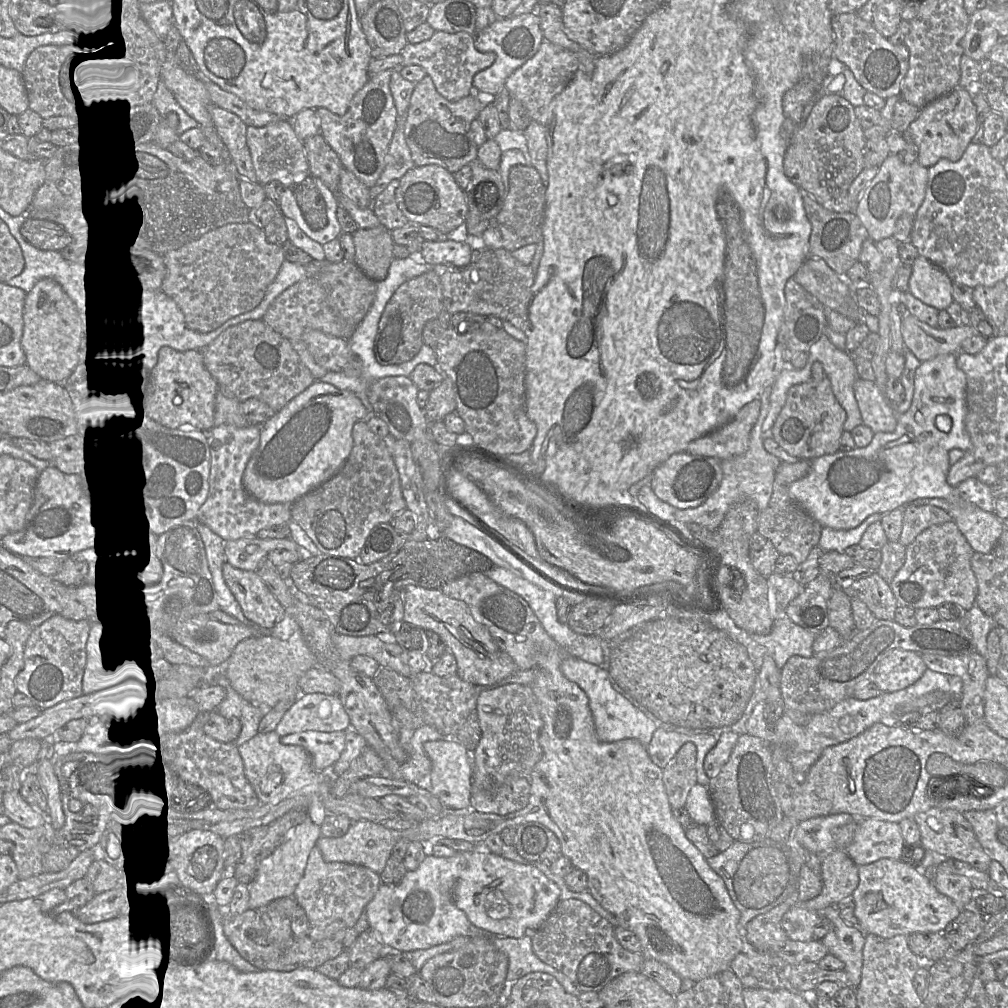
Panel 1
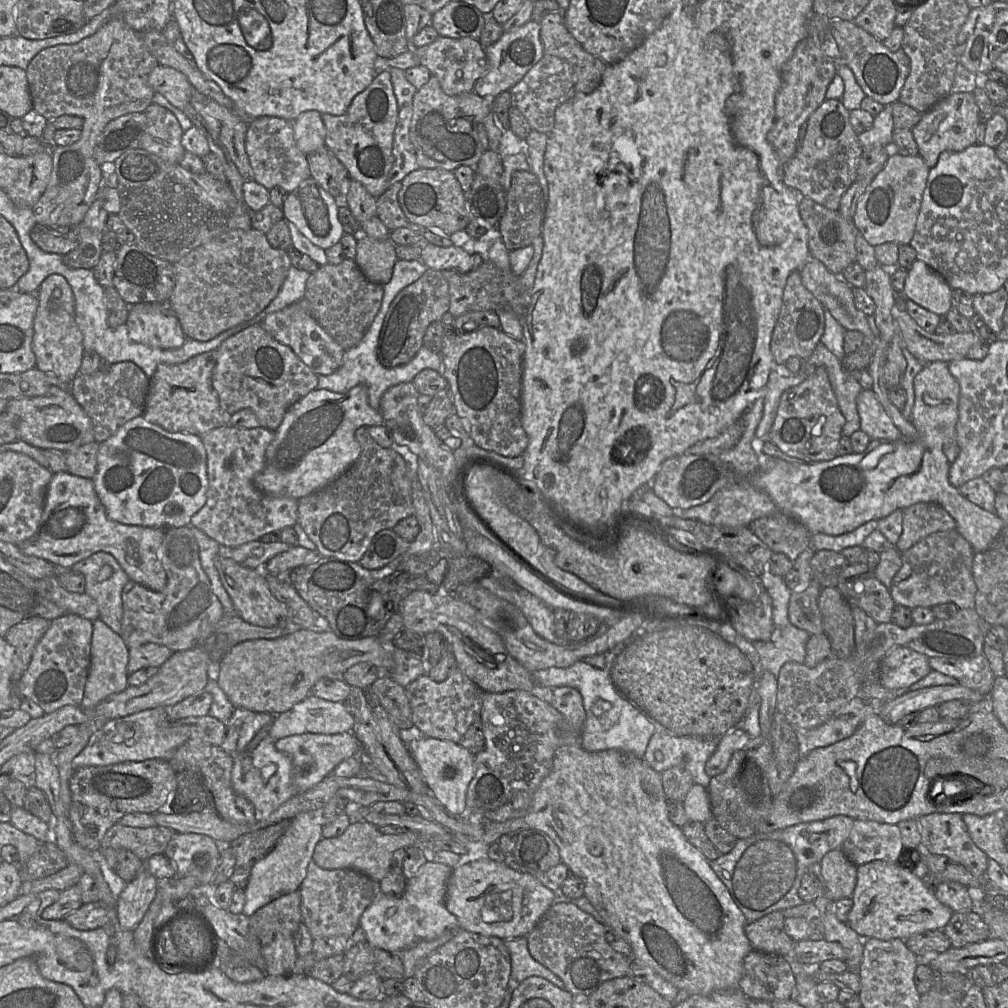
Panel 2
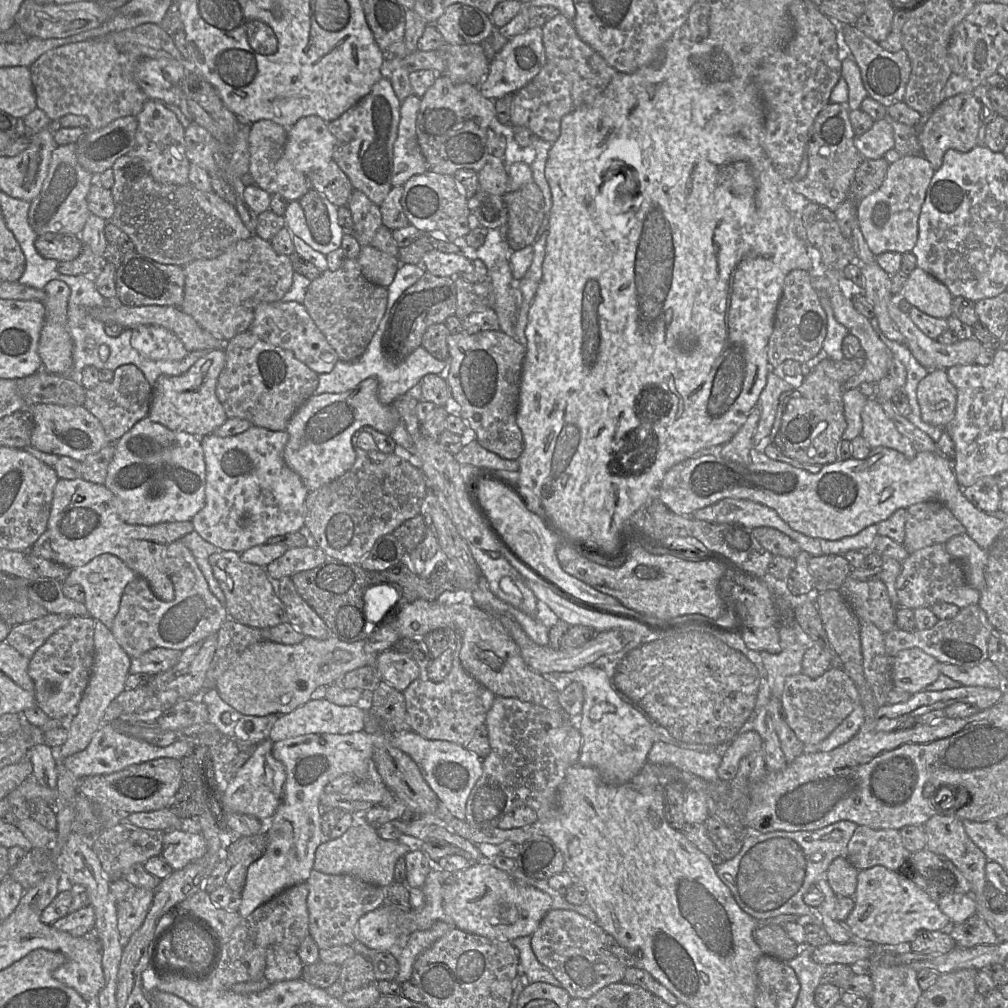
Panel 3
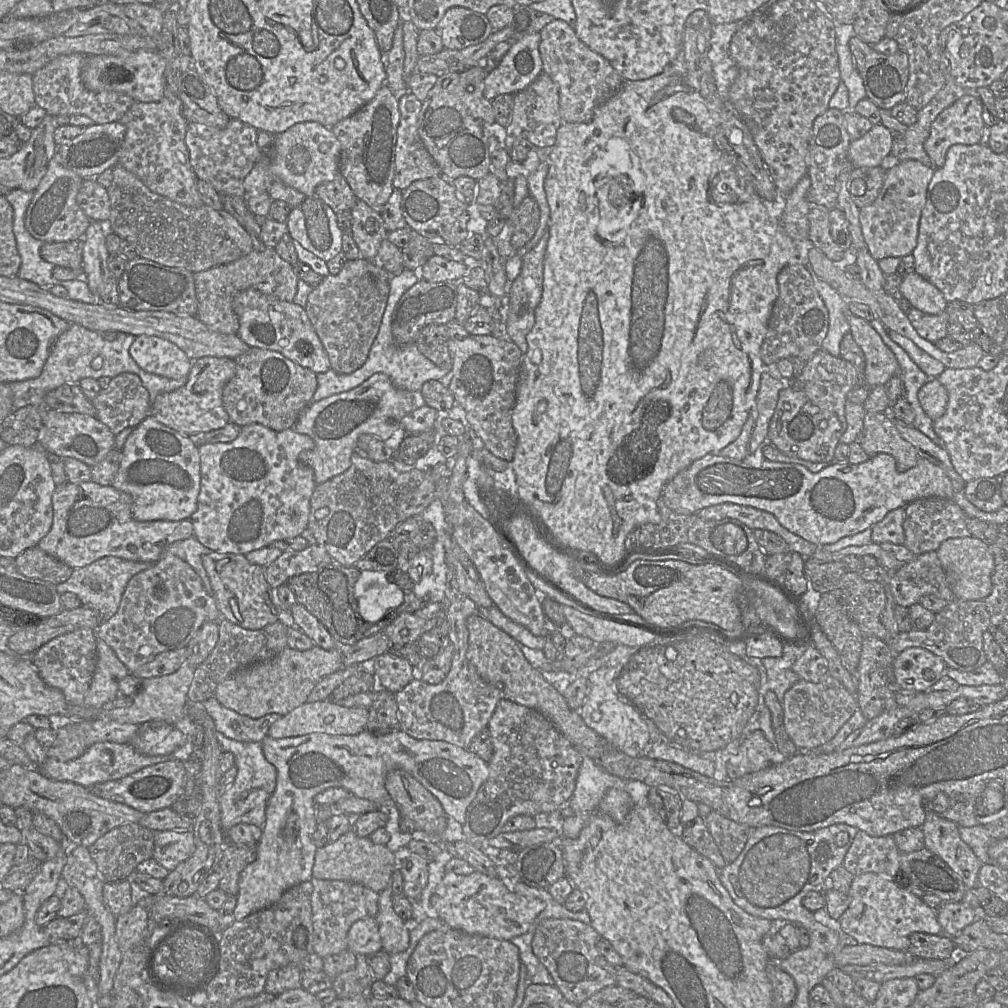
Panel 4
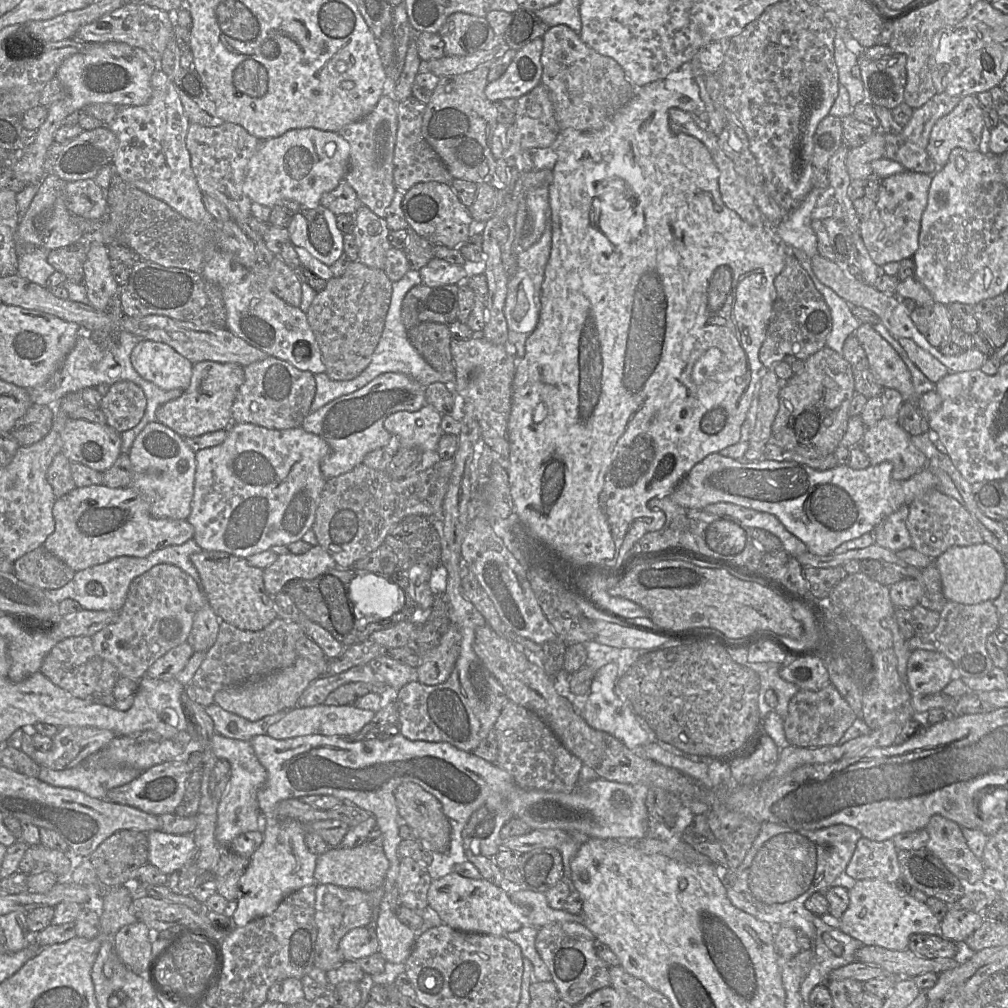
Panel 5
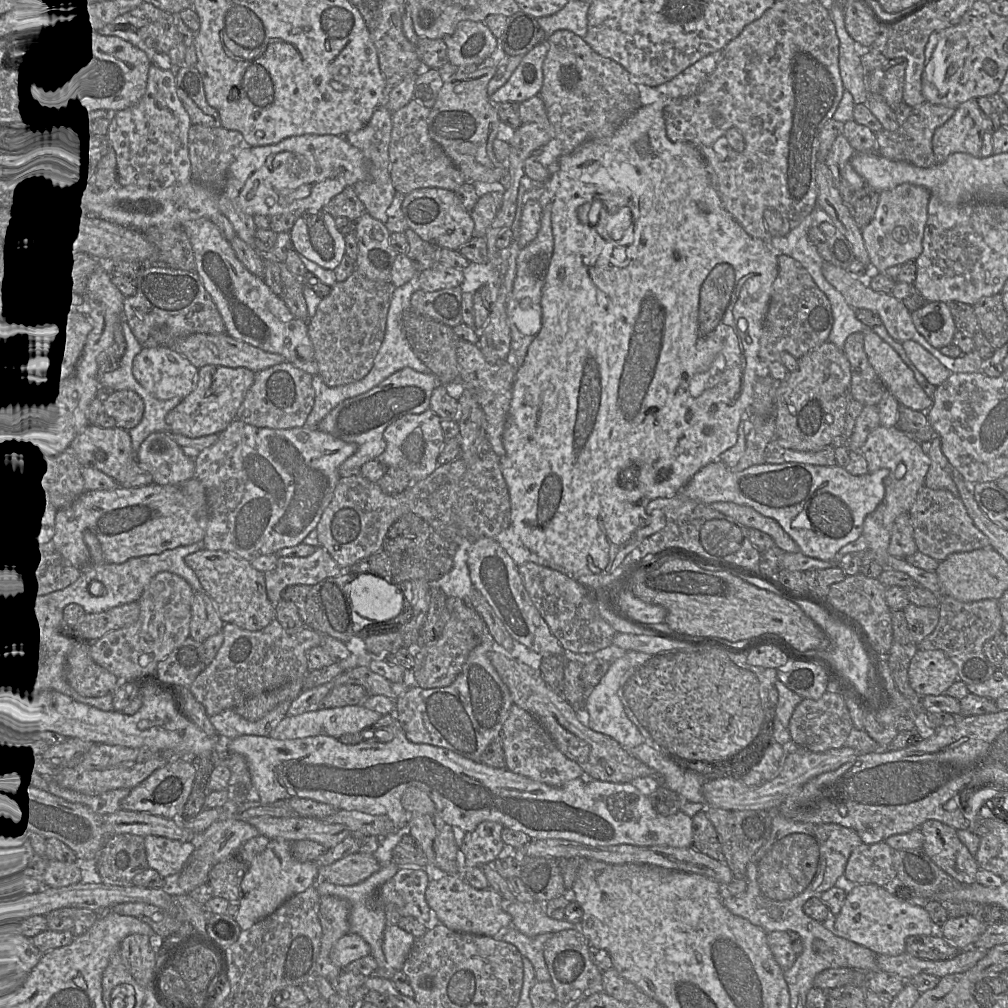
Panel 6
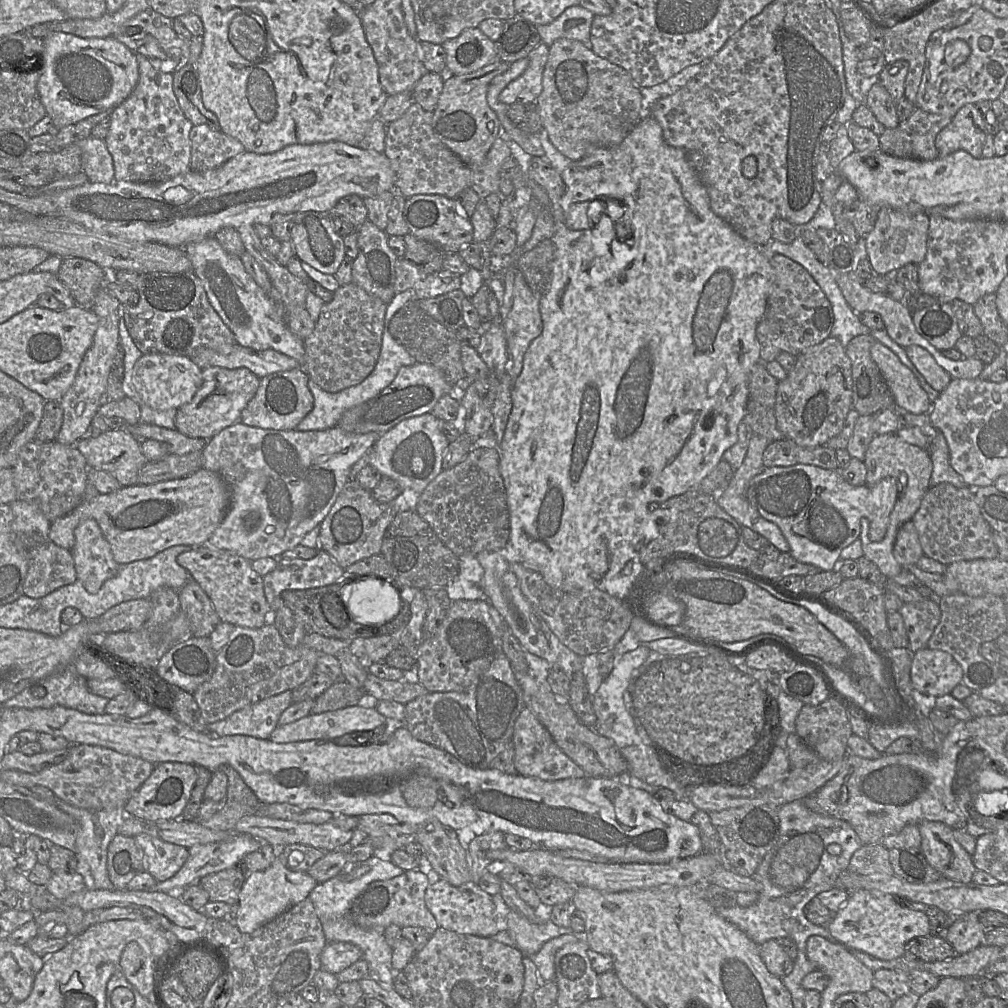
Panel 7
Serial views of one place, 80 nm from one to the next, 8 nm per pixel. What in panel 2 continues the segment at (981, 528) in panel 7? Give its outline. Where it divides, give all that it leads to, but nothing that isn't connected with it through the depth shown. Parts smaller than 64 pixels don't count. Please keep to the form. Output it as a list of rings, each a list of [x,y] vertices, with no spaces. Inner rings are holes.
[[[916,503],[903,510],[903,531],[895,547],[905,552],[928,535],[956,529],[953,517],[935,503]]]

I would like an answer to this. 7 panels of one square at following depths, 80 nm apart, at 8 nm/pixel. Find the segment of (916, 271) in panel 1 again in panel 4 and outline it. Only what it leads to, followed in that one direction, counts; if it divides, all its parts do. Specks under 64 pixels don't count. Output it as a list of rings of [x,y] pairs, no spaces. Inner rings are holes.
[[[915,271],[903,278],[899,294],[906,298],[912,307],[927,314],[940,314],[946,310],[949,303],[936,286]]]

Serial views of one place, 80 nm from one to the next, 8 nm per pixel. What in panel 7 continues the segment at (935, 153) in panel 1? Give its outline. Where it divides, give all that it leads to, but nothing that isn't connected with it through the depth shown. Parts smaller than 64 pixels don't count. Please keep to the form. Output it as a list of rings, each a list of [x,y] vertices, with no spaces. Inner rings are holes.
[[[975,104],[961,107],[951,122],[936,136],[939,156],[947,156],[958,150],[968,152],[974,158],[982,158],[987,130],[981,113]]]

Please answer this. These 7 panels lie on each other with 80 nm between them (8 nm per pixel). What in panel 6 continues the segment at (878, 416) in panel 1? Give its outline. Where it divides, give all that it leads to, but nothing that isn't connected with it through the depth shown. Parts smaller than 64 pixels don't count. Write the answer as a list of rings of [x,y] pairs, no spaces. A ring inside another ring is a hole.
[[[879,425],[869,434],[860,451],[867,461],[868,472],[875,472],[882,468],[889,470],[889,475],[884,479],[884,498],[876,509],[866,516],[862,528],[862,536],[868,543],[868,549],[876,554],[875,561],[880,564],[884,561],[885,554],[888,554],[887,549],[896,518],[909,512],[918,491],[924,486],[930,460],[926,445],[907,435],[897,425],[892,427]],[[898,465],[906,467],[906,473],[902,478],[895,476]]]

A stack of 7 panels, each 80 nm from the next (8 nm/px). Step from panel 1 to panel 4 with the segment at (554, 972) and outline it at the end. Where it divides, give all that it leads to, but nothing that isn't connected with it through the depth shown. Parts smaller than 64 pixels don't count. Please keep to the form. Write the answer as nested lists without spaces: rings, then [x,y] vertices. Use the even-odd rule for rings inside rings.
[[[533,924],[527,933],[516,936],[510,941],[518,947],[520,961],[527,968],[527,978],[531,983],[555,985],[553,977],[533,952],[532,940],[535,929],[536,926]]]

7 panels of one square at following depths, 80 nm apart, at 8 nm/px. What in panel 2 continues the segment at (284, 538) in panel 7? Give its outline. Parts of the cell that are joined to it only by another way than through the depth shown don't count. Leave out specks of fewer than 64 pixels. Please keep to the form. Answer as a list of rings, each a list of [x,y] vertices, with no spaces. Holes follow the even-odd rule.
[[[223,424],[200,437],[207,454],[207,500],[191,517],[191,526],[222,546],[235,548],[297,523],[298,499],[273,497],[254,485],[255,476],[265,466],[265,452],[274,431],[260,426],[247,429]]]

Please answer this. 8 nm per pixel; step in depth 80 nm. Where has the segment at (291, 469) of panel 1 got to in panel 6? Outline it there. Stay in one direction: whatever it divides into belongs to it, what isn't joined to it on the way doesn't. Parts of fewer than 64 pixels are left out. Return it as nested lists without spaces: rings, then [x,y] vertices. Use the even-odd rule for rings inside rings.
[[[403,368],[366,393],[346,399],[333,408],[316,428],[344,442],[357,445],[356,452],[340,465],[340,477],[360,474],[361,467],[366,462],[382,454],[386,448],[383,436],[386,428],[405,415],[421,414],[429,409],[431,394],[438,385],[442,384],[432,373]]]

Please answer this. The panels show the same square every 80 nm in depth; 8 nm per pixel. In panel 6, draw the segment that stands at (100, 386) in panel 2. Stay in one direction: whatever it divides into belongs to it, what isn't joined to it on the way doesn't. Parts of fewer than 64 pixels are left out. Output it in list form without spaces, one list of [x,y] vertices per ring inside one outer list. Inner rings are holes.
[[[131,390],[113,391],[103,404],[105,414],[116,421],[116,427],[127,431],[136,427],[144,414],[142,398]]]

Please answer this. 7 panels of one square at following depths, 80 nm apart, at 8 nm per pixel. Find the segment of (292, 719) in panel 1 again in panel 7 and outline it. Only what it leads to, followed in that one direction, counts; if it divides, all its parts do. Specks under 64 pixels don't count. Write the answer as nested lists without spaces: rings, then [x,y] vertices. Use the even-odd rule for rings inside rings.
[[[366,698],[365,701],[360,701],[356,706],[327,711],[320,714],[311,713],[295,722],[282,726],[278,725],[273,730],[270,739],[275,743],[290,743],[319,739],[333,740],[342,735],[356,731],[371,731],[385,724],[387,721],[388,720],[375,709],[374,702]]]

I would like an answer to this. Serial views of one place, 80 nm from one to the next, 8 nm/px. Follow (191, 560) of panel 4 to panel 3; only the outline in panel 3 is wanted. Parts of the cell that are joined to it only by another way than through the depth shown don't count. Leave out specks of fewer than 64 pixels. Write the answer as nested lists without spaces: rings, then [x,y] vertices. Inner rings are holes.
[[[195,530],[180,539],[184,545],[192,552],[196,563],[203,573],[210,591],[222,603],[225,603],[225,595],[216,580],[208,558],[219,549],[213,544],[204,540]]]

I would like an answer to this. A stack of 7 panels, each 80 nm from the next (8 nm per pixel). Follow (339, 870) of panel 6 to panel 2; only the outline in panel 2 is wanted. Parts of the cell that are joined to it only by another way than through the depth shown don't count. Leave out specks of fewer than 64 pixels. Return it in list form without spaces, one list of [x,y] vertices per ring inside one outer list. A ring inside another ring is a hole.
[[[361,820],[351,823],[338,837],[322,838],[314,849],[312,859],[322,869],[354,869],[380,882],[392,868],[391,860],[396,850],[421,843],[420,838],[413,833],[387,835],[381,833],[375,825]]]

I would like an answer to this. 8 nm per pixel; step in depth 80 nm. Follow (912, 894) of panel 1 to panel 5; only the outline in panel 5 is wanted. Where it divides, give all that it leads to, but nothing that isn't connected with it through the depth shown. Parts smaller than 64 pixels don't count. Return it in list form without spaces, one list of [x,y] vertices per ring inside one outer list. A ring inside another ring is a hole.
[[[878,879],[847,881],[849,905],[839,919],[839,929],[865,946],[880,946],[893,951],[908,949],[909,938],[914,934],[940,935],[940,921],[924,902],[905,893],[896,884]]]

